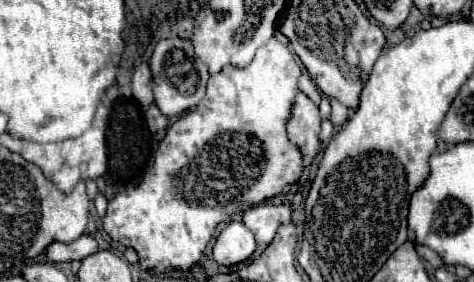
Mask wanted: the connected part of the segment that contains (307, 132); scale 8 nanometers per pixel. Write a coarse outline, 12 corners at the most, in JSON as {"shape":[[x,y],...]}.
{"shape":[[299,92],[287,124],[303,166],[321,152],[319,108]]}

